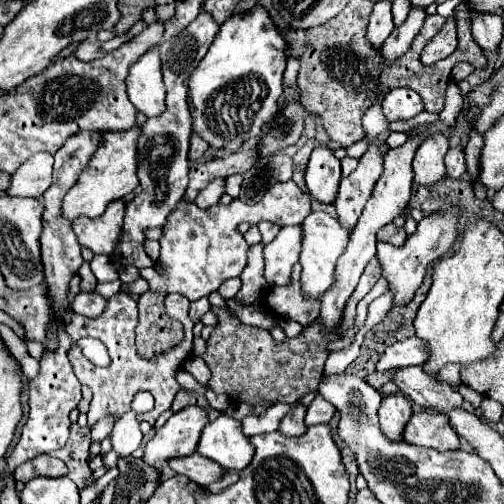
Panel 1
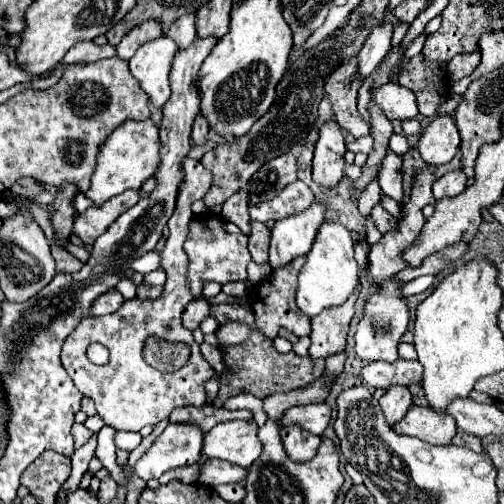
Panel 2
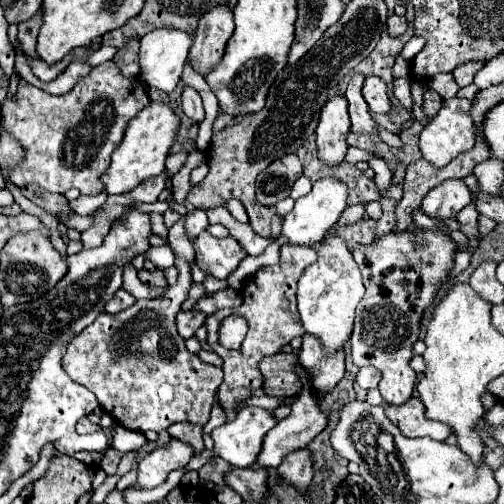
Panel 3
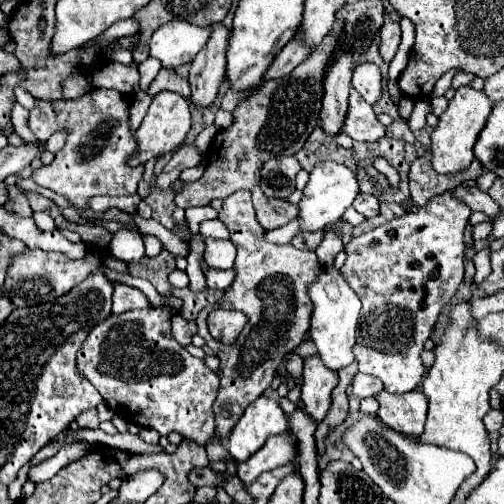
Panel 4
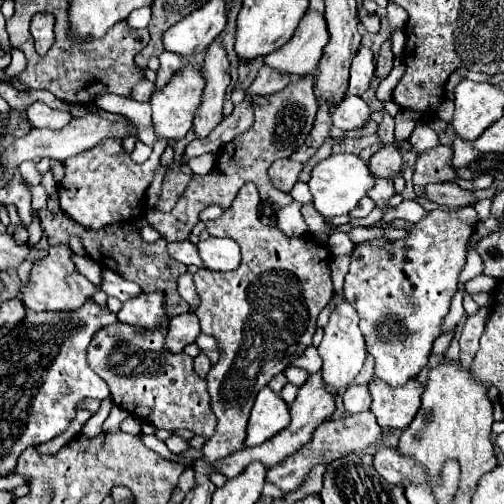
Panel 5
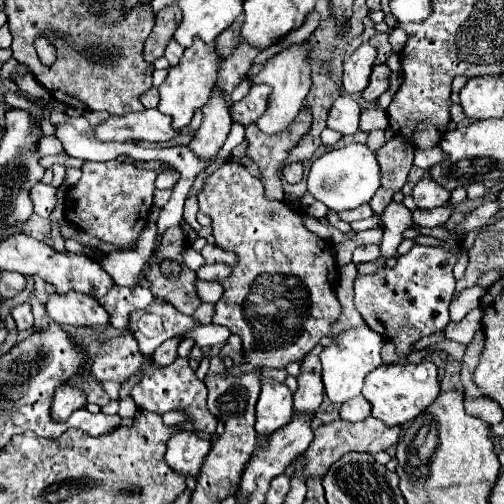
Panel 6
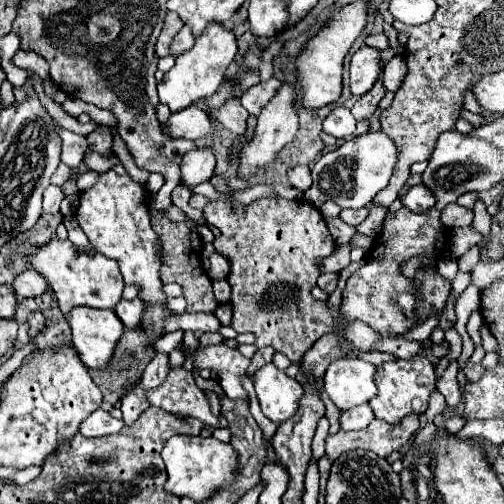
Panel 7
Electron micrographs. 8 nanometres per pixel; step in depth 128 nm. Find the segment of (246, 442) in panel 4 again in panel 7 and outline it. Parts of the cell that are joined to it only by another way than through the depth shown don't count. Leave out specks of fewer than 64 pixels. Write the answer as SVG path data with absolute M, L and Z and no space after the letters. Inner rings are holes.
M274 364L256 370L252 380L262 412L274 424L282 424L296 412L300 396L304 396L304 388L298 380L286 376L286 372L278 370Z

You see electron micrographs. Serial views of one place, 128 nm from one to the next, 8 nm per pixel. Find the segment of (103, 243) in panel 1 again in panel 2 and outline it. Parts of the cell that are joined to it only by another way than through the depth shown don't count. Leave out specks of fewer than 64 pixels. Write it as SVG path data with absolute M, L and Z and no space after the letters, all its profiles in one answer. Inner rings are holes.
M132 190L132 192L122 192L120 196L106 200L106 204L102 204L100 208L92 206L84 214L76 216L72 230L80 236L84 244L92 246L94 240L100 234L104 234L106 228L116 220L116 216L132 208L132 204L136 204L140 198L142 198L142 190Z

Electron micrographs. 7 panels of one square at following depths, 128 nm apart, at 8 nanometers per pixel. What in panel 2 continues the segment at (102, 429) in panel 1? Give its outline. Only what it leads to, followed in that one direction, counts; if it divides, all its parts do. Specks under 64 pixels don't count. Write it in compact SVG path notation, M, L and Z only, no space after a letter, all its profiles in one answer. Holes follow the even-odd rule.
M96 434L82 448L78 448L76 454L72 456L72 474L66 480L66 484L62 486L62 490L58 492L58 498L64 498L64 496L68 496L68 492L72 492L72 488L78 488L82 476L88 470L88 462L94 456L94 450L96 450Z

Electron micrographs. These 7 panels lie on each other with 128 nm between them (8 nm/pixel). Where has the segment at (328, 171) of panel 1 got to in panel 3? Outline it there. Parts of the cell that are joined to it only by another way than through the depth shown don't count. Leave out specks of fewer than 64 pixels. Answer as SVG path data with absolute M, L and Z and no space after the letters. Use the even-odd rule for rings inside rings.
M332 96L320 112L320 124L316 128L318 156L324 164L338 164L346 154L346 136L350 132L348 100L344 96Z

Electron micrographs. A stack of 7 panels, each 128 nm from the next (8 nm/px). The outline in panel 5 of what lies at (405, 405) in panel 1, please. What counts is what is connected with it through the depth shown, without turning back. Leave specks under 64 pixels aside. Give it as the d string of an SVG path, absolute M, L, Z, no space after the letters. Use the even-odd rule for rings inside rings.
M474 206L428 212L408 238L388 242L382 248L360 244L350 262L344 296L360 316L368 354L376 358L374 376L392 386L414 378L428 362L432 342L442 334L442 320L450 310L458 274L466 262L466 238L478 224Z

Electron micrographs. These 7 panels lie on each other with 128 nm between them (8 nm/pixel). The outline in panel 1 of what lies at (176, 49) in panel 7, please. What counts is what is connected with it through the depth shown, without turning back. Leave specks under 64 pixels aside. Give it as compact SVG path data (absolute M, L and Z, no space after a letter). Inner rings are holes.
M194 132L192 138L190 138L190 160L192 160L192 162L200 160L206 150L208 150L208 142L204 142L204 140Z

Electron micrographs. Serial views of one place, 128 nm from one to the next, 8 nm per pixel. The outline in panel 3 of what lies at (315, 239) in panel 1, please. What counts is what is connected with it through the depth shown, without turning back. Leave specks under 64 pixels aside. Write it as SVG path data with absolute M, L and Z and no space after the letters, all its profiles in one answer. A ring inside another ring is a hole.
M340 236L330 238L316 252L318 252L316 264L308 266L302 278L298 280L298 312L302 316L304 330L320 340L324 352L336 354L340 350L346 350L348 346L356 306L364 296L364 286L360 278L360 268L356 266L350 250L346 248Z

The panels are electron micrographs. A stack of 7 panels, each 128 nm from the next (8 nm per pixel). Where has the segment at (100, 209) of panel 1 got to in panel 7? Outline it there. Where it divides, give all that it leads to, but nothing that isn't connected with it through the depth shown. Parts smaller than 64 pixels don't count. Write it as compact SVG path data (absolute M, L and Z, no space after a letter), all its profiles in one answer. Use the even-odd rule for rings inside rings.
M216 22L208 24L204 34L196 38L194 48L176 56L174 68L164 74L162 82L158 82L160 102L166 104L172 112L178 112L188 108L198 98L212 96L226 78L226 70L234 62L236 54L238 54L238 38L234 30L228 30L224 24L216 24Z

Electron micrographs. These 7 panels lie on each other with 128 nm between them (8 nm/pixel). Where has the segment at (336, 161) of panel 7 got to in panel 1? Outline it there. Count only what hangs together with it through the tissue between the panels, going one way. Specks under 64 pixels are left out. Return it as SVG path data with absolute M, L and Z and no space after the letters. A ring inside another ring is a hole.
M282 226L278 236L264 246L264 278L272 286L282 286L290 282L292 266L300 256L300 226Z

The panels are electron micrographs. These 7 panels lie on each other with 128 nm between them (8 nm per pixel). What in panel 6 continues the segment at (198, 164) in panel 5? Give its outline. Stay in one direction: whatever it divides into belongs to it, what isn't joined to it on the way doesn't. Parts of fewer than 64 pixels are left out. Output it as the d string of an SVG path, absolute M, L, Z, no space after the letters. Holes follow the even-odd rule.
M110 160L110 162L86 162L78 186L66 192L66 220L76 224L82 232L88 232L100 242L110 242L122 250L136 250L142 230L148 224L148 210L154 196L154 170L140 170L134 164Z

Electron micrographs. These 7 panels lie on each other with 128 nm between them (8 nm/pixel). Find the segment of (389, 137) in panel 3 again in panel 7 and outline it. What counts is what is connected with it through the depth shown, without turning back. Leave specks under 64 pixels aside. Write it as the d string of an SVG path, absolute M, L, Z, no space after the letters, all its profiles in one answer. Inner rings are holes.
M346 106L334 108L324 120L324 132L334 138L348 138L356 128L356 120Z

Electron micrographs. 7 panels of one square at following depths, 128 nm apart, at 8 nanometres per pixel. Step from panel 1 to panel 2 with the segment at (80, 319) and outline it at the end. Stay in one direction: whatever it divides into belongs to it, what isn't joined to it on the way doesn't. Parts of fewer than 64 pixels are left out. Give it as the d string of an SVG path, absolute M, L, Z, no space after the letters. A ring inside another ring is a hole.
M186 158L182 164L184 180L178 188L176 198L176 210L172 218L168 220L170 236L166 242L166 248L162 250L162 268L166 270L166 284L164 292L156 300L141 300L137 297L126 300L122 308L118 308L114 314L108 316L86 316L78 324L78 328L66 338L62 348L62 366L74 380L76 388L90 396L96 404L98 416L104 418L106 426L112 426L116 430L130 430L140 432L144 426L156 426L160 420L170 418L174 408L184 406L196 406L202 408L206 404L206 388L204 384L214 378L212 366L202 358L198 344L192 338L190 330L184 330L182 326L182 312L186 304L192 300L192 294L188 292L188 256L184 252L184 240L188 238L188 224L192 220L190 204L194 200L200 200L212 182L212 174L192 158ZM154 336L158 340L168 340L172 344L188 344L190 346L190 360L186 366L180 368L180 374L164 374L144 360L144 342ZM100 342L108 348L110 360L104 366L92 364L86 358L86 350L90 344Z

